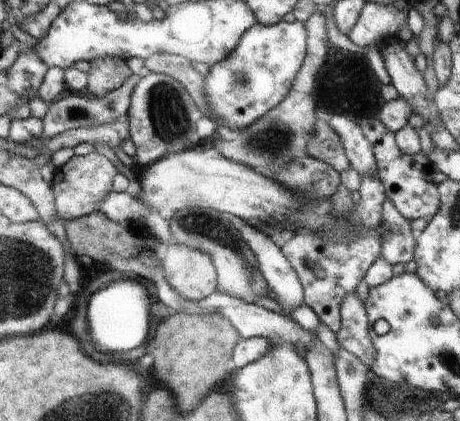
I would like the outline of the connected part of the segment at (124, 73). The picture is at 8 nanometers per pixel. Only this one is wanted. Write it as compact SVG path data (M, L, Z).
M107 56L107 58L89 60L89 64L85 88L85 93L88 96L105 96L109 91L121 86L132 74L127 62L121 58Z

